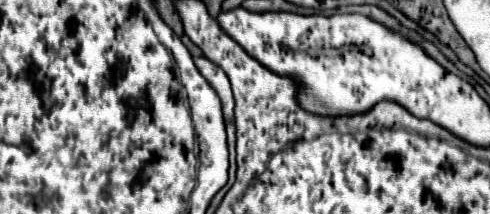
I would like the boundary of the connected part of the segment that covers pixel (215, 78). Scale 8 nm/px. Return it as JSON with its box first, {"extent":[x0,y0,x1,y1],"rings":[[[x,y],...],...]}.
{"extent":[194,57,234,133],"rings":[[[194,57],[194,65],[198,67],[198,71],[202,73],[202,77],[216,89],[220,101],[222,101],[222,111],[224,111],[224,119],[226,119],[226,129],[228,133],[234,131],[234,97],[232,97],[232,89],[230,89],[230,81],[226,77],[226,73],[214,65],[212,61],[208,61],[206,57]]]}

